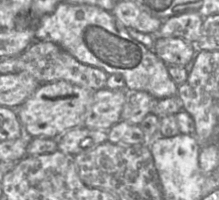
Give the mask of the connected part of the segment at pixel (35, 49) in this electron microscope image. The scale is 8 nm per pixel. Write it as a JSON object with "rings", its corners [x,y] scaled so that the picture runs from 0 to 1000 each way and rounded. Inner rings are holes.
{"rings":[[[155,205],[78,280],[78,355],[123,360],[187,420],[306,405],[411,460],[484,435],[498,385],[466,345],[379,320],[237,210]]]}

